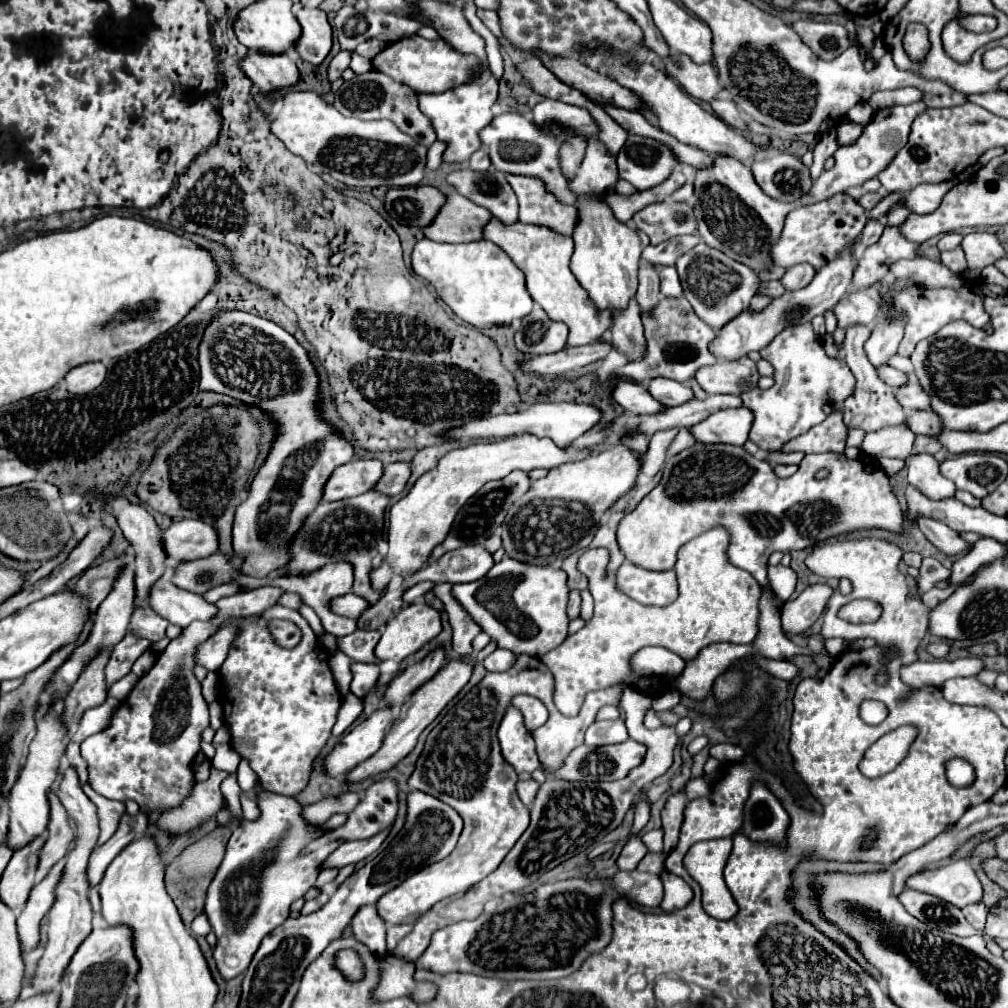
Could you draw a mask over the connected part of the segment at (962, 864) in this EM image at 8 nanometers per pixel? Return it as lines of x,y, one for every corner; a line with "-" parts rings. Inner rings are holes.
963,858
943,868
923,870
919,874
913,874
907,880
907,888
933,894
959,908
973,902
981,902
981,896
983,896
981,882
969,858

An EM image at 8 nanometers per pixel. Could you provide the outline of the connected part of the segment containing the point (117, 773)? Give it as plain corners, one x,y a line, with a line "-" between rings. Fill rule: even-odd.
263,586
257,590
247,590
235,596
227,596
215,602
217,614
209,622
193,622
187,628
181,630
181,634
167,644
163,652
159,652
157,662
153,668
139,678
135,688
129,692
129,696
121,702
119,710
113,714
111,724
107,730
101,730
99,734
89,736
81,744
81,754
89,764
89,784
95,792
103,794
111,800
135,800
147,814
153,810
165,810
167,806
177,806
193,788
195,778
191,770
191,762
195,754
201,750
201,732
209,726
209,710
207,702
201,696
201,684
193,674
195,668
195,650
201,642
211,638
223,624
241,618
241,616
259,616
269,606
277,604
277,596
281,594
281,588

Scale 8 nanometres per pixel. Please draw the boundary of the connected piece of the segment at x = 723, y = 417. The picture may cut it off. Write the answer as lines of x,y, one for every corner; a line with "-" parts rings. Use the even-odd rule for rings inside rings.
721,410
689,428
691,436
699,444
733,444
743,446
749,434
753,414
749,410

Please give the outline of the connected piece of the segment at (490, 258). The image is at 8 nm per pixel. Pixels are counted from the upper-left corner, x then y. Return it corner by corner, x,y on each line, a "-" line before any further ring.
423,238
413,250
413,270
431,282
439,298
465,322
477,328
491,328
521,320
533,310
533,298
525,288
523,272
493,242
481,240
471,244
441,244

